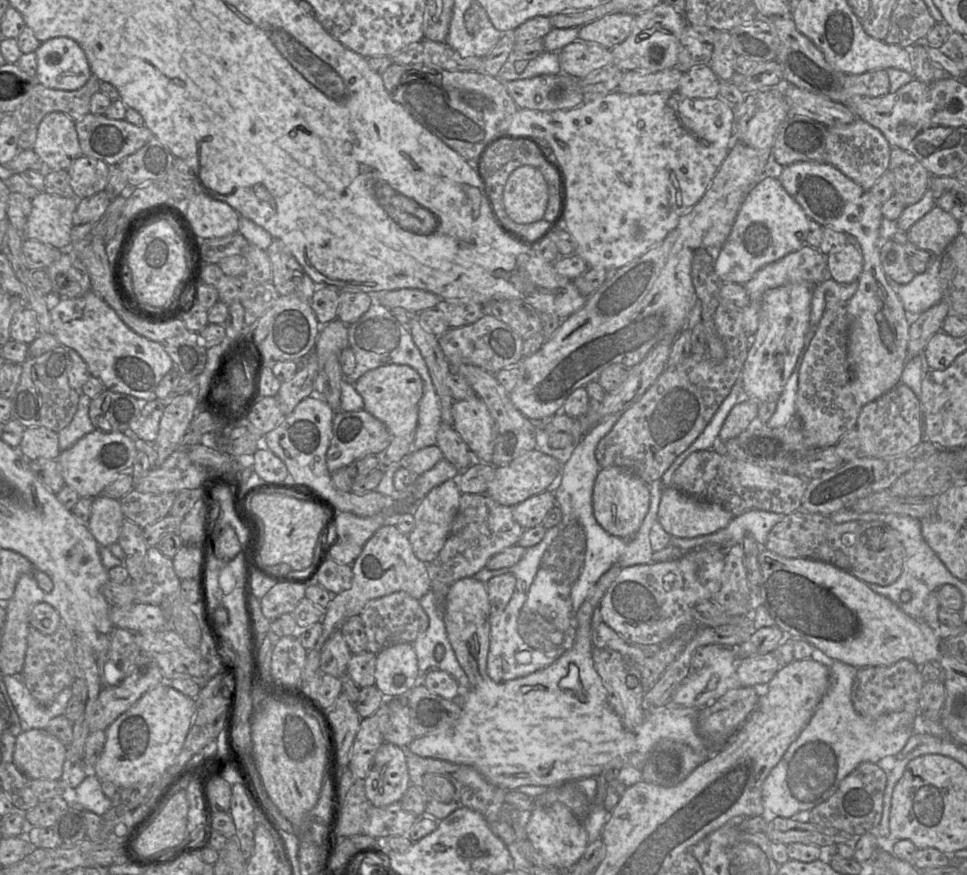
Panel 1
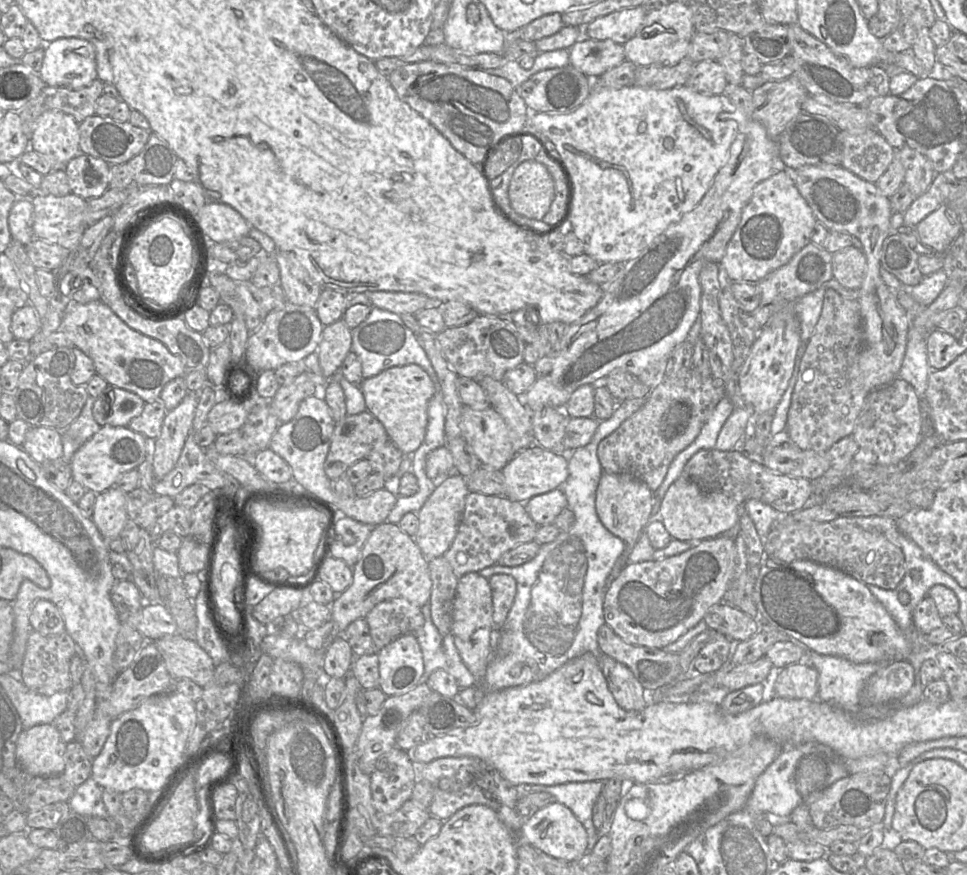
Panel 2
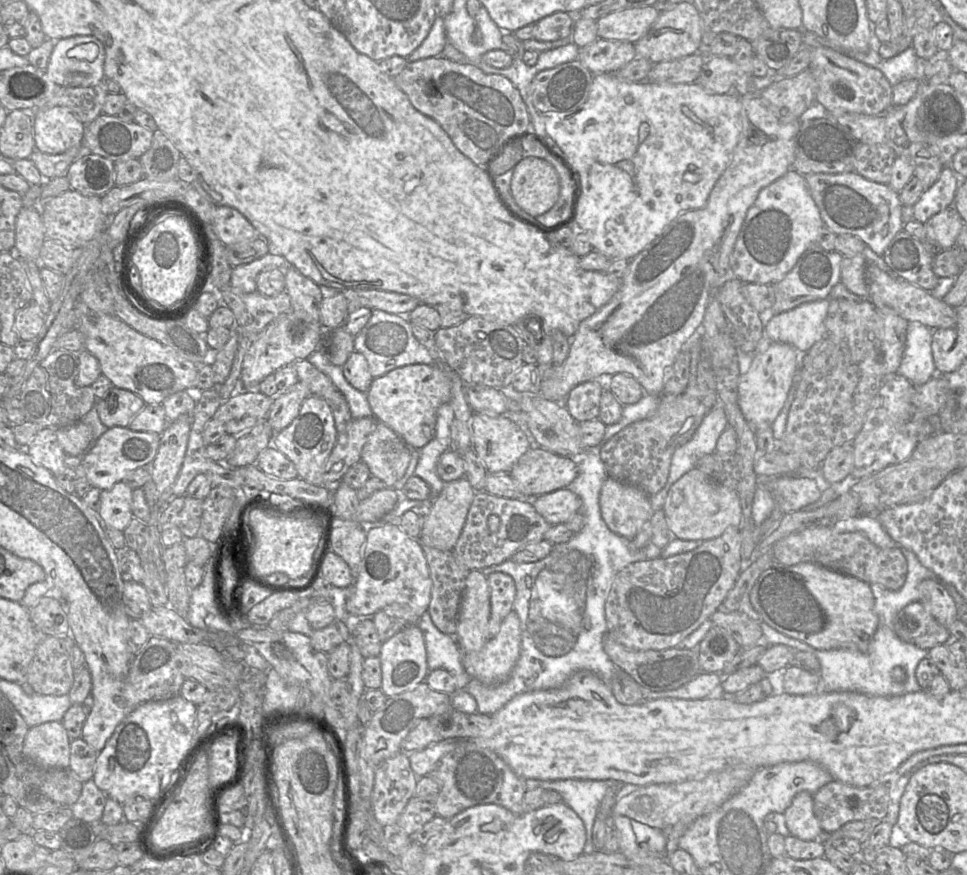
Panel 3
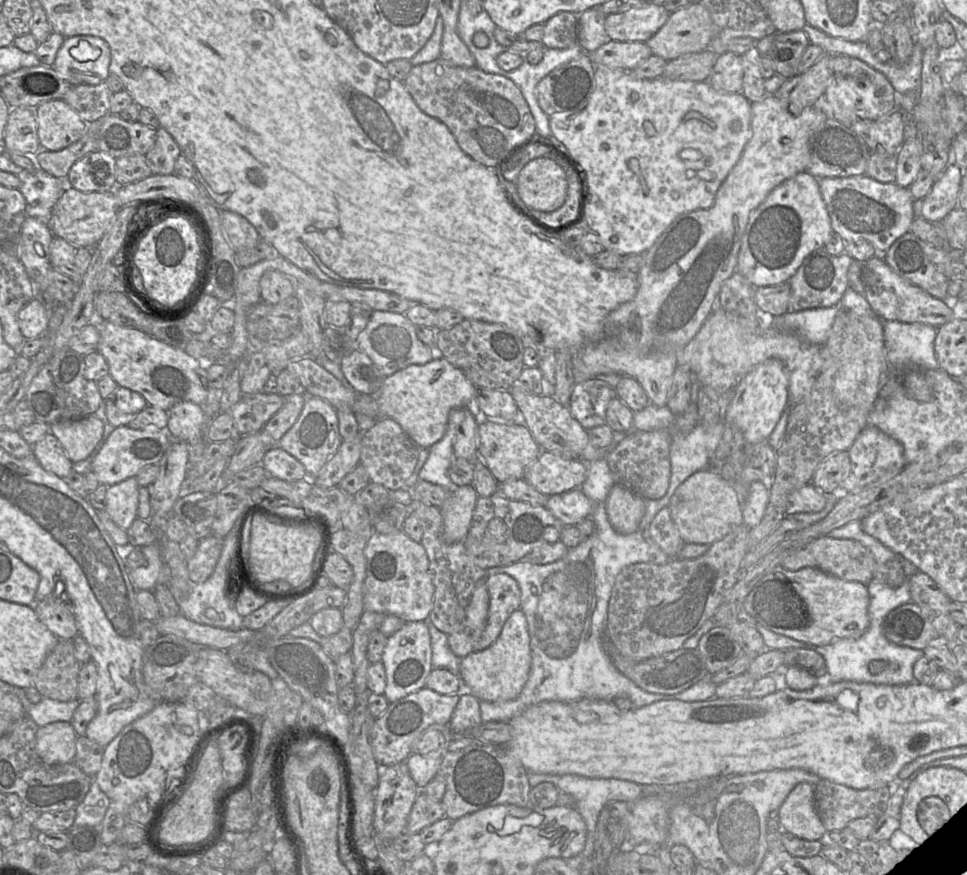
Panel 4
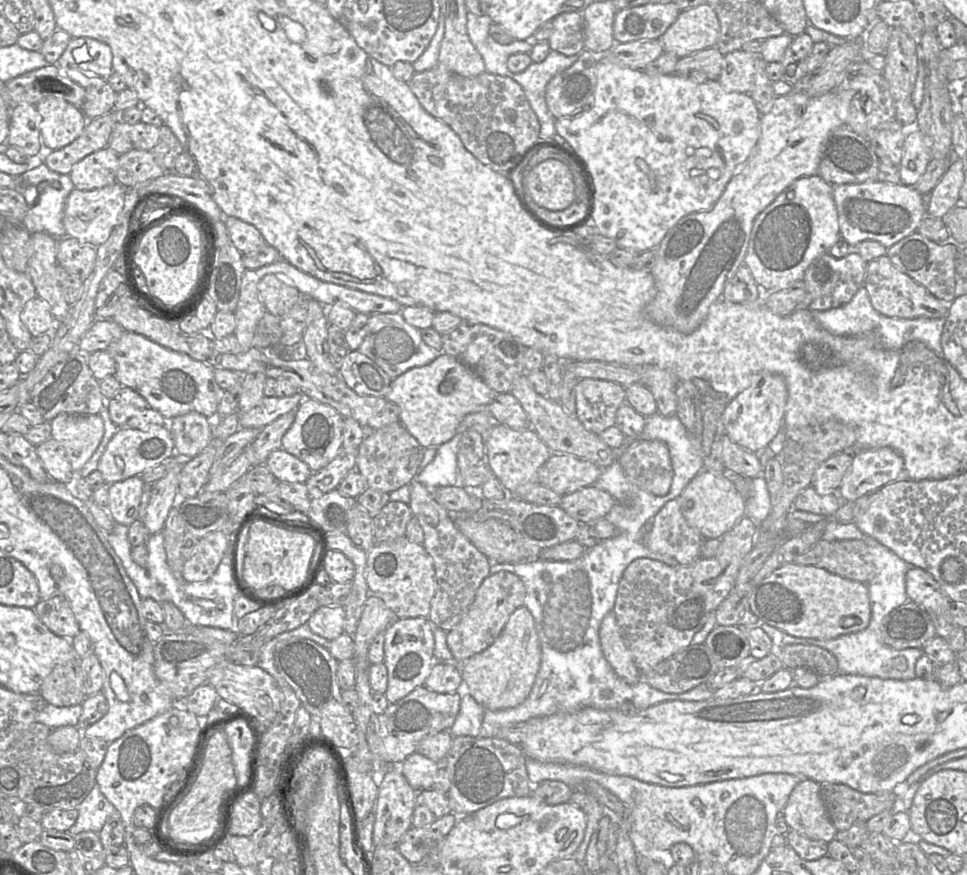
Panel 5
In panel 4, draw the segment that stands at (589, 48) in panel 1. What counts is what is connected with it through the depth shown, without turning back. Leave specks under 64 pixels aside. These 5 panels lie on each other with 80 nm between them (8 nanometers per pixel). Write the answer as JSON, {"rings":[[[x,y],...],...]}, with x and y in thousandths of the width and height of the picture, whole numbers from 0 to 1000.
{"rings":[[[630,47],[612,61],[608,61],[614,74],[633,79],[654,81],[660,73],[674,63],[667,48]]]}

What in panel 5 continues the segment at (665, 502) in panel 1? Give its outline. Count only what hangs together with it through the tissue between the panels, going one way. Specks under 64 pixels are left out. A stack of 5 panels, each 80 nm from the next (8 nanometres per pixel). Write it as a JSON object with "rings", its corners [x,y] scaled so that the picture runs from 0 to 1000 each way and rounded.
{"rings":[[[727,536],[708,557],[702,567],[704,584],[710,598],[729,616],[745,616],[770,590],[768,567],[749,542],[738,542]]]}

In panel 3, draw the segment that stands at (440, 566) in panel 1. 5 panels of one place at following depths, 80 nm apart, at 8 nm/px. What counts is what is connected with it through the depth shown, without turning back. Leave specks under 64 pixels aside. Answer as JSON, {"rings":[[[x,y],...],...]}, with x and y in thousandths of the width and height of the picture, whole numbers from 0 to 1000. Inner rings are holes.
{"rings":[[[495,561],[491,563],[481,599],[467,631],[477,648],[485,653],[498,653],[528,639],[540,624],[562,617],[569,601],[553,583],[549,573],[525,570]],[[508,589],[517,593],[517,601],[512,608],[508,608],[505,603],[505,592]]]}

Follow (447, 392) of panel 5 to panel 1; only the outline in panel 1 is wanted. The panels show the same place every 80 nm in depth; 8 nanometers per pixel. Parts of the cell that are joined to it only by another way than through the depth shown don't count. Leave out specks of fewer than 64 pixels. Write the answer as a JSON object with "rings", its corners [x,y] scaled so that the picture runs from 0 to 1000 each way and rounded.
{"rings":[[[403,416],[378,425],[366,438],[366,443],[375,456],[376,469],[394,481],[404,499],[399,514],[389,520],[392,534],[414,528],[424,518],[432,485],[432,463],[437,451],[434,429],[424,418]]]}

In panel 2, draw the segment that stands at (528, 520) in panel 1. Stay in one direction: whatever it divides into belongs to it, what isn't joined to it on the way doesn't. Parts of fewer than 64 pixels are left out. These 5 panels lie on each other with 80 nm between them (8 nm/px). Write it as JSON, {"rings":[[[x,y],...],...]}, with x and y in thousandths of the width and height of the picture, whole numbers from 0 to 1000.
{"rings":[[[573,559],[552,567],[542,575],[549,593],[556,600],[572,599],[579,585],[586,581],[586,570],[581,559]]]}

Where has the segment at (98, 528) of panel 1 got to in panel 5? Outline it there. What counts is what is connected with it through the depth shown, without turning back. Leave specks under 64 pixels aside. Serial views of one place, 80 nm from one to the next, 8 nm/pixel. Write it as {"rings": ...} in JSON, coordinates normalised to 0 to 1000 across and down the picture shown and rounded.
{"rings":[[[137,544],[114,553],[111,585],[118,598],[133,602],[143,593],[149,551],[145,544]]]}

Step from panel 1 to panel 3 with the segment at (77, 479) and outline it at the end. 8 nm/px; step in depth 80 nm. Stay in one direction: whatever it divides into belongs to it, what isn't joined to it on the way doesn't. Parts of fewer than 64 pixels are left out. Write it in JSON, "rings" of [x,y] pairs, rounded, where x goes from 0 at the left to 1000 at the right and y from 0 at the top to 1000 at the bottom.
{"rings":[[[118,487],[112,489],[96,511],[92,511],[87,519],[84,519],[86,526],[83,530],[83,539],[88,543],[95,557],[104,561],[114,559],[137,538],[154,533],[162,519],[164,505],[165,496],[139,493],[133,488]]]}

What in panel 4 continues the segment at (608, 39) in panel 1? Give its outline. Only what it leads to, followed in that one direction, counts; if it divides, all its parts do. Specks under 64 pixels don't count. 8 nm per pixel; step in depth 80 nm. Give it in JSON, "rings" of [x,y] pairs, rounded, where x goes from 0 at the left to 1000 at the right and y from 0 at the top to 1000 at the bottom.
{"rings":[[[686,6],[653,9],[628,17],[626,34],[634,47],[668,48],[689,26],[692,17]]]}

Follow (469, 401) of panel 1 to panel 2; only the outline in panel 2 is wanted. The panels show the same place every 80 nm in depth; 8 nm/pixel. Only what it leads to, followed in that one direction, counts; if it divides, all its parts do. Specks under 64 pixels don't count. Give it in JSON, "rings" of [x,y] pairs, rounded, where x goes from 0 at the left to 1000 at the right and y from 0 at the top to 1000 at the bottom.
{"rings":[[[479,464],[476,489],[477,498],[499,533],[519,537],[532,522],[526,490],[509,465],[492,469]]]}

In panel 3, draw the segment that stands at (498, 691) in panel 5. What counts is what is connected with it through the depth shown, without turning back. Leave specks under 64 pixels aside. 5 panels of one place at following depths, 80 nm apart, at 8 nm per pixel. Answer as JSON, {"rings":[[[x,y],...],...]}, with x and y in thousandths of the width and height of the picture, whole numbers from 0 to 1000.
{"rings":[[[531,697],[520,710],[515,725],[495,744],[478,746],[478,759],[487,776],[501,783],[515,783],[526,774],[539,744],[539,718]]]}

